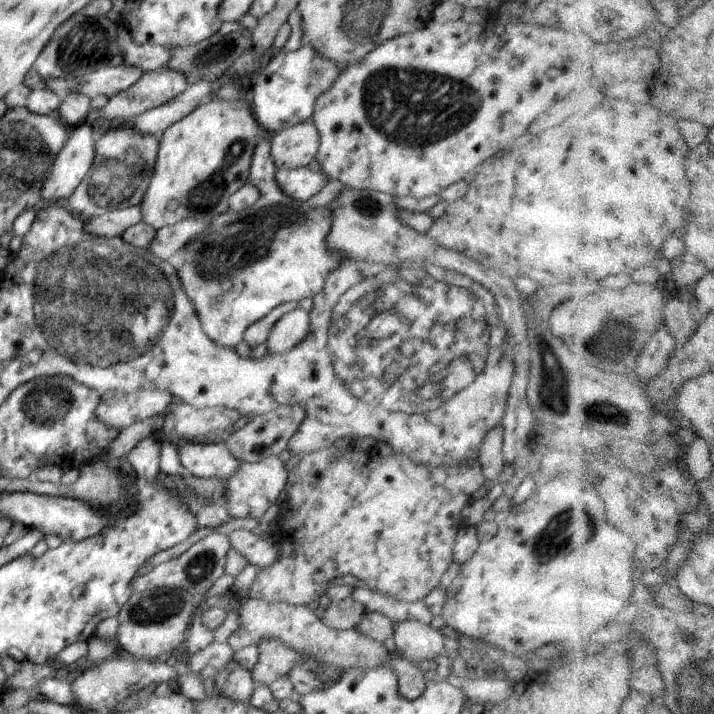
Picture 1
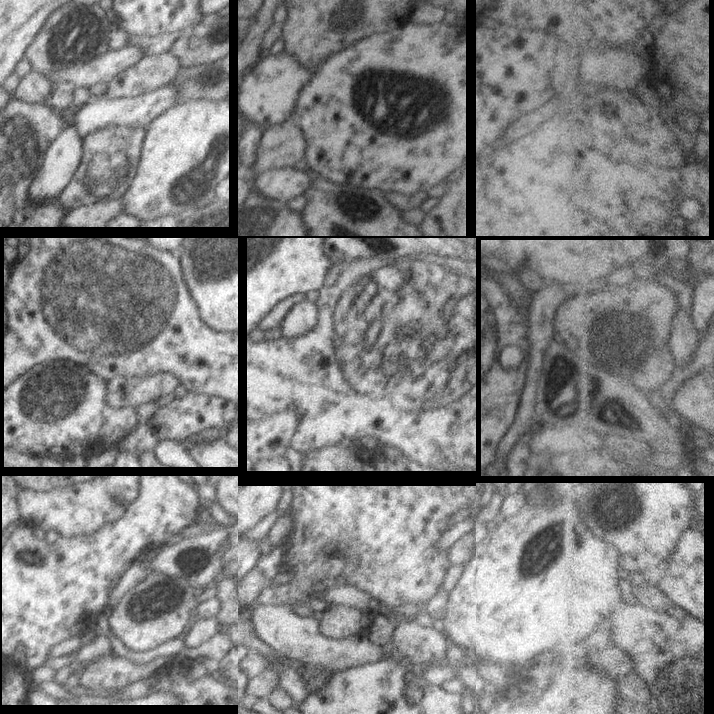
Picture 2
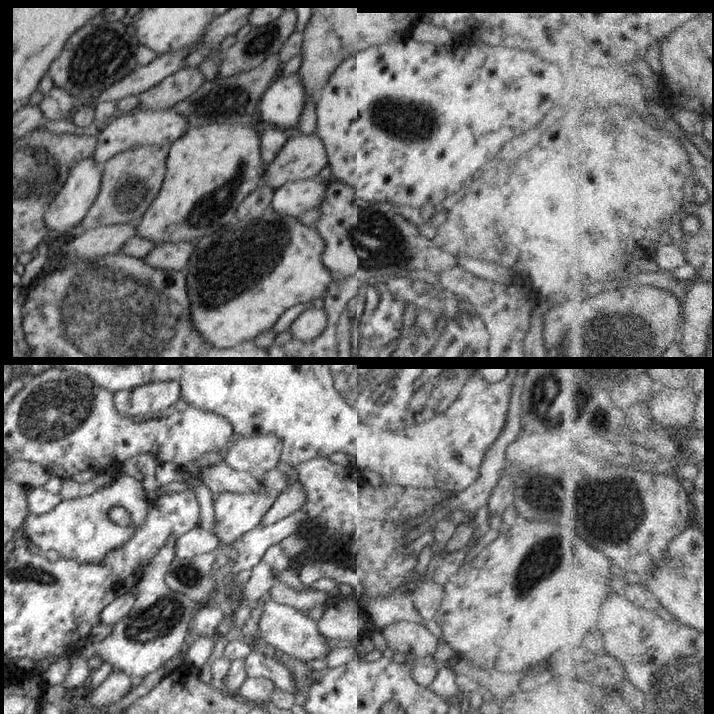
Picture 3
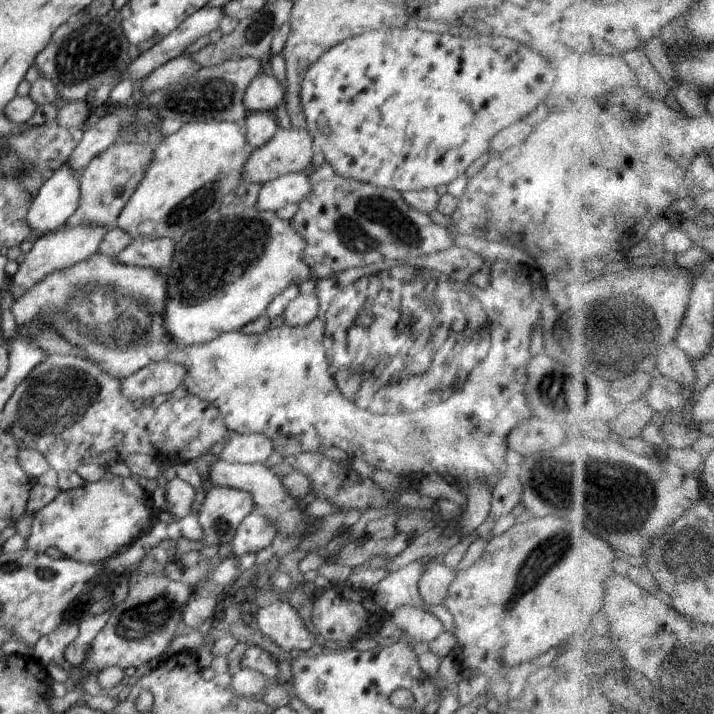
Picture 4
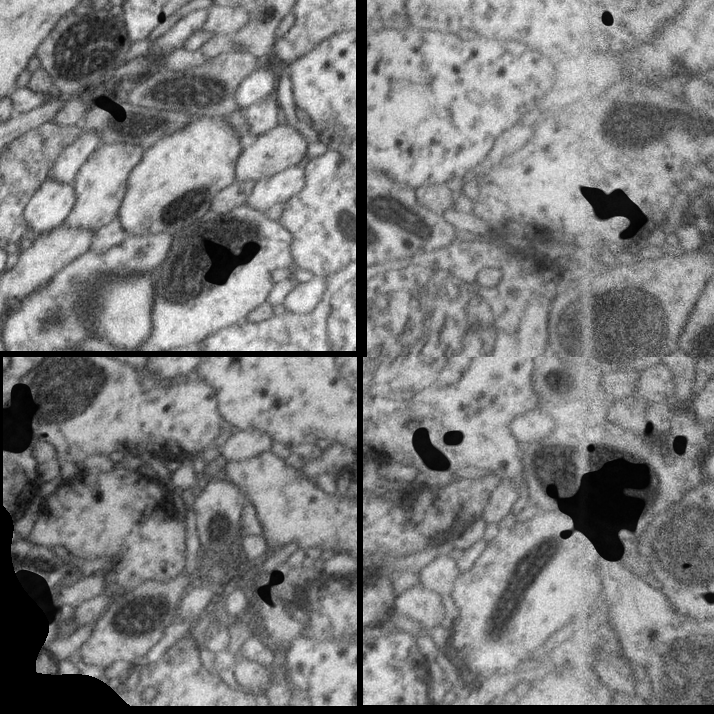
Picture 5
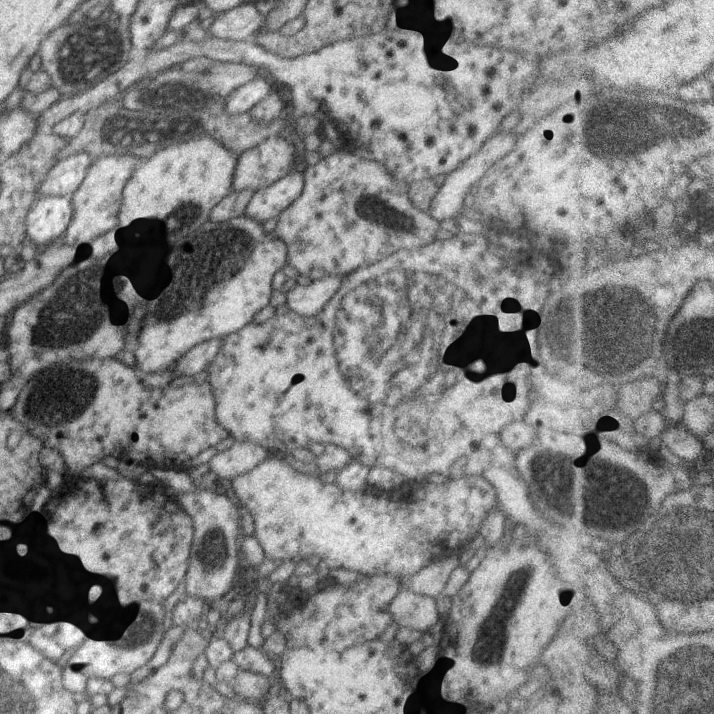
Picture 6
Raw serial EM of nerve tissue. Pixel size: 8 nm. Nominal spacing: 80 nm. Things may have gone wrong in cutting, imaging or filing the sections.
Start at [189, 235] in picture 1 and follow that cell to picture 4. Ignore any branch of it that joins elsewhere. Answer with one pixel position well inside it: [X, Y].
[158, 253]

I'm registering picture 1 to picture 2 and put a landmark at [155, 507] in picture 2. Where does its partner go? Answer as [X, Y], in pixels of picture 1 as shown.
[154, 516]

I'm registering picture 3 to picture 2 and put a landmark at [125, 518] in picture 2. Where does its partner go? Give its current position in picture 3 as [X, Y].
[128, 535]

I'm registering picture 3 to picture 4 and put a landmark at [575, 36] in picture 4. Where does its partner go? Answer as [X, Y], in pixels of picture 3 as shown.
[573, 49]

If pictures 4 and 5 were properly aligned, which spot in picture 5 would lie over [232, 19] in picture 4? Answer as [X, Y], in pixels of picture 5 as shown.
[231, 13]

